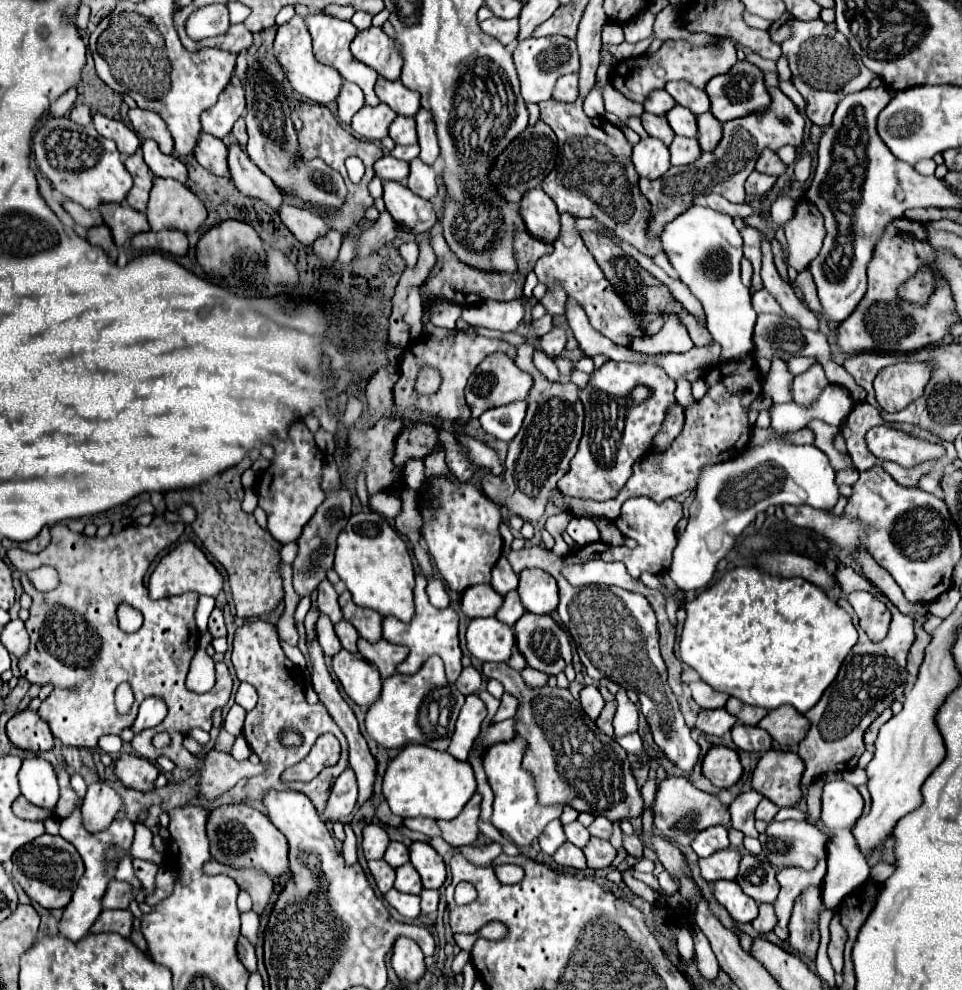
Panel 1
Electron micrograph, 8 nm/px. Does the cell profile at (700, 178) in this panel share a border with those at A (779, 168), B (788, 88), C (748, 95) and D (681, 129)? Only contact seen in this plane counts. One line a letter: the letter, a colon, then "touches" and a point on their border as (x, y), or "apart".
A: touches (761, 152)
B: touches (788, 96)
C: touches (757, 110)
D: apart

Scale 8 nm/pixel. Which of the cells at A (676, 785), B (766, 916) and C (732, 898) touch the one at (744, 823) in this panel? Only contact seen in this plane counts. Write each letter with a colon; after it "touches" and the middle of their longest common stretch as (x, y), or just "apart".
A: touches (729, 815)
B: apart
C: apart

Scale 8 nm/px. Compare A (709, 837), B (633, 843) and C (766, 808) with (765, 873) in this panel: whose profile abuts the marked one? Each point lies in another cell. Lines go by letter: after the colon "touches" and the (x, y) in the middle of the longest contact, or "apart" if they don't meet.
A: apart
B: apart
C: apart

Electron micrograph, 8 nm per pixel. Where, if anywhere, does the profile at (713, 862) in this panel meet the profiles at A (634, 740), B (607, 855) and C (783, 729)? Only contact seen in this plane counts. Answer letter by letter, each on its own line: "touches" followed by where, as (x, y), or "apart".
A: apart
B: apart
C: apart

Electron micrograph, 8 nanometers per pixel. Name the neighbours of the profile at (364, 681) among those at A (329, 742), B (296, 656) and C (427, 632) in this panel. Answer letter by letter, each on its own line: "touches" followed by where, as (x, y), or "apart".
A: apart
B: apart
C: apart

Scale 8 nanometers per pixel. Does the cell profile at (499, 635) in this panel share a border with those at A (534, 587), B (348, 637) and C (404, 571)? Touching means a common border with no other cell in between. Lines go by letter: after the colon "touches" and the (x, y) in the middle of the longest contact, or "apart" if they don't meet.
A: apart
B: apart
C: apart

